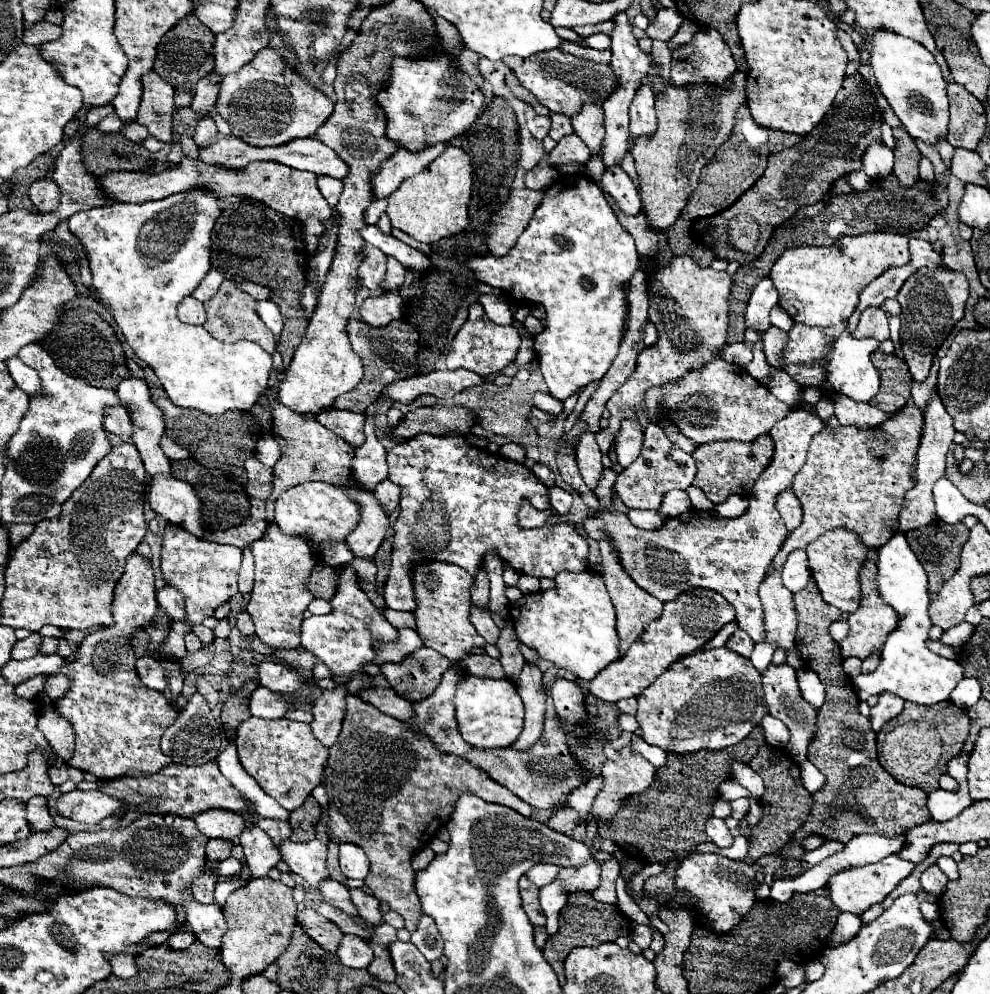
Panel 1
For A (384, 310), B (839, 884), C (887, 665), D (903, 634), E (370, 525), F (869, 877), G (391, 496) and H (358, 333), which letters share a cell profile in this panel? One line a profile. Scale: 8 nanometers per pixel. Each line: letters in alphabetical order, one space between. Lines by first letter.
A
B F
C D
E
G
H

